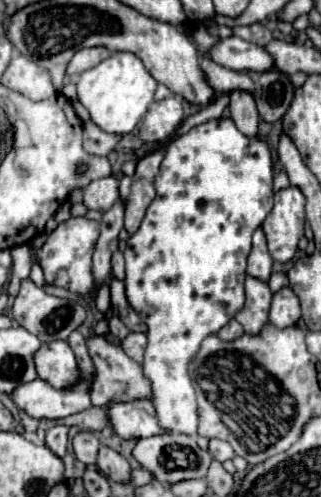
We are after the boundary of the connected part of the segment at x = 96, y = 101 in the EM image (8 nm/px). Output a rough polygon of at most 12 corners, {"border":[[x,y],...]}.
{"border":[[113,53],[77,79],[91,121],[129,135],[157,81],[133,53]]}

